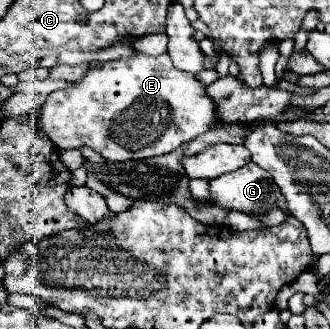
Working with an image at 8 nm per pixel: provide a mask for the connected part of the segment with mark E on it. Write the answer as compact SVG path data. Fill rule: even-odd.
M137 52L125 60L105 62L99 70L91 68L75 86L49 94L43 104L41 122L47 136L53 136L53 144L61 150L89 146L109 162L127 162L167 154L215 128L215 104L205 96L205 84L201 84L193 74L173 68L169 54L147 56Z

